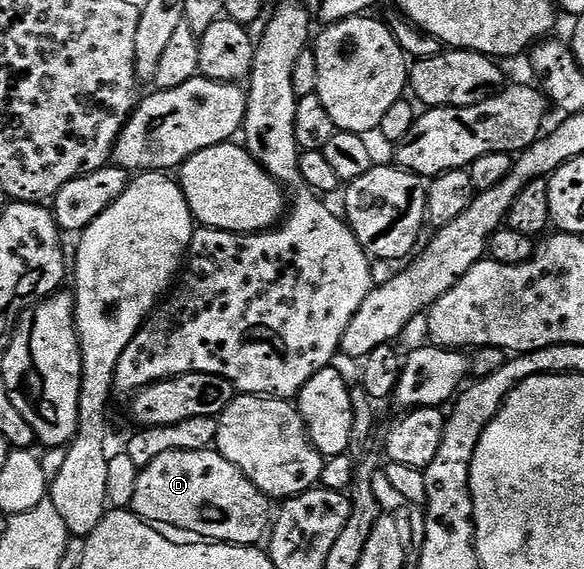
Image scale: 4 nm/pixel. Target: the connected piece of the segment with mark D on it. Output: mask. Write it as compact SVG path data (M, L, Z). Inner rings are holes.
M209 448L157 455L153 463L139 470L137 491L133 491L129 509L148 523L173 525L211 543L258 546L268 536L273 521L271 505L241 470Z

